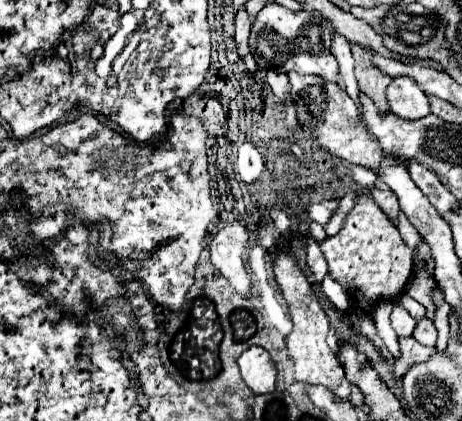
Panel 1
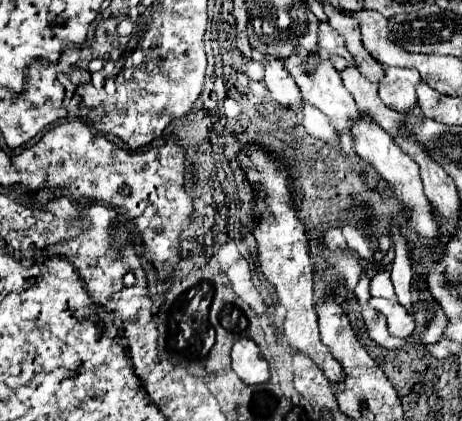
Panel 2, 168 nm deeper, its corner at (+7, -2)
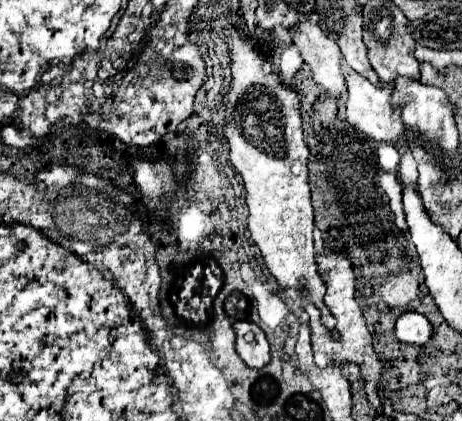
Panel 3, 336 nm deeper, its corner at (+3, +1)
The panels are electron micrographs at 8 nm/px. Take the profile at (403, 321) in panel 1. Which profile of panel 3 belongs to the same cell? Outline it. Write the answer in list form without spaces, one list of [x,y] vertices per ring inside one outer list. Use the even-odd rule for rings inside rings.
[[[406,312],[396,320],[396,338],[406,344],[428,344],[434,328],[430,320],[418,312]]]

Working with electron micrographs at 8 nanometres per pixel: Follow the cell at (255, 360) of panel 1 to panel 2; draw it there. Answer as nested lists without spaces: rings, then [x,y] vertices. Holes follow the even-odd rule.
[[[246,337],[238,339],[232,347],[232,369],[246,385],[260,385],[270,379],[266,359],[258,345]]]

